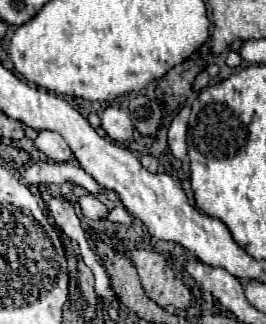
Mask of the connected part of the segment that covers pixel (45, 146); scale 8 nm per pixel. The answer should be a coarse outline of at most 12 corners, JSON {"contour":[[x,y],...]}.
{"contour":[[41,130],[33,142],[47,158],[67,162],[67,142],[53,130]]}

